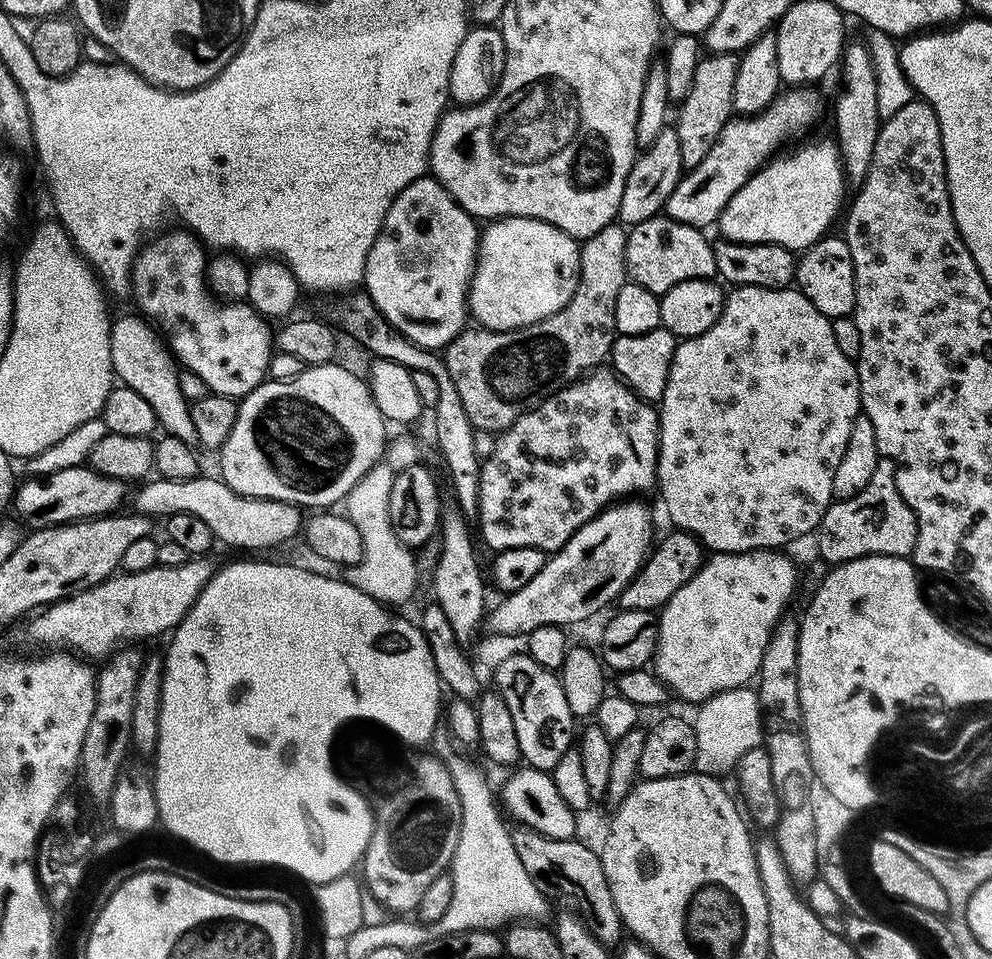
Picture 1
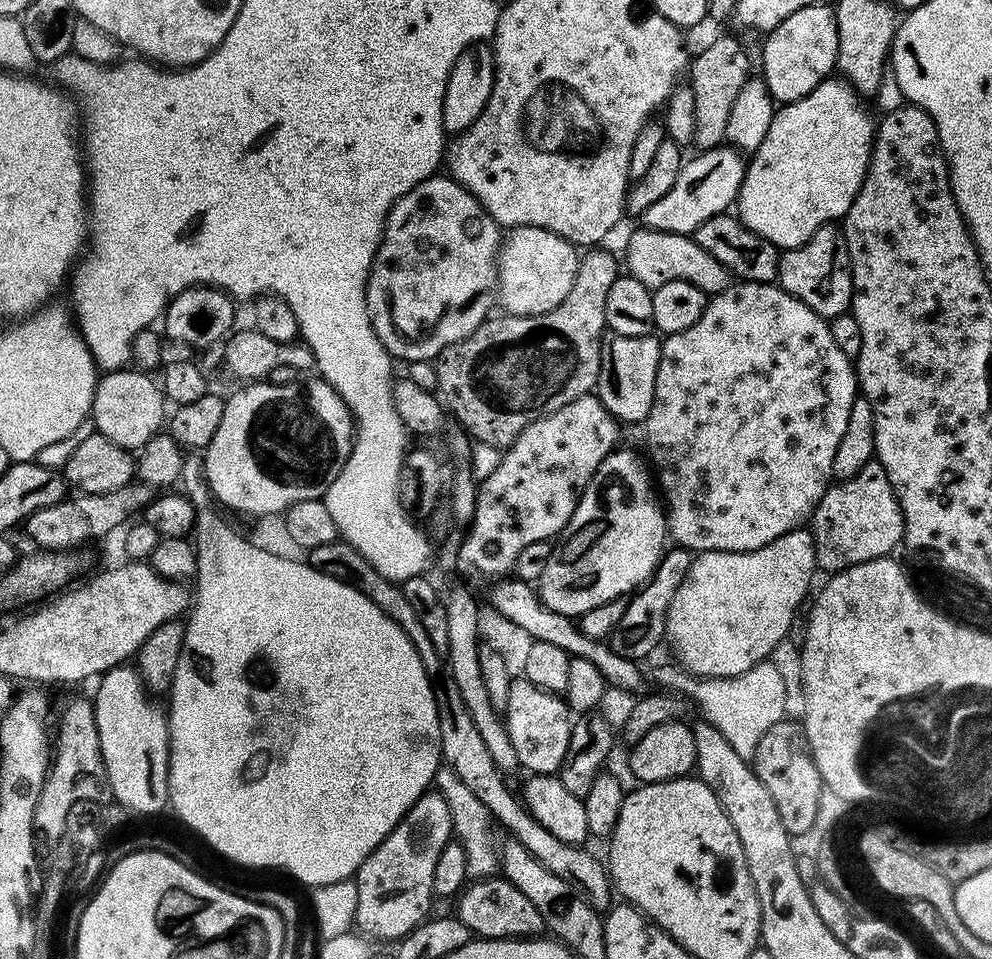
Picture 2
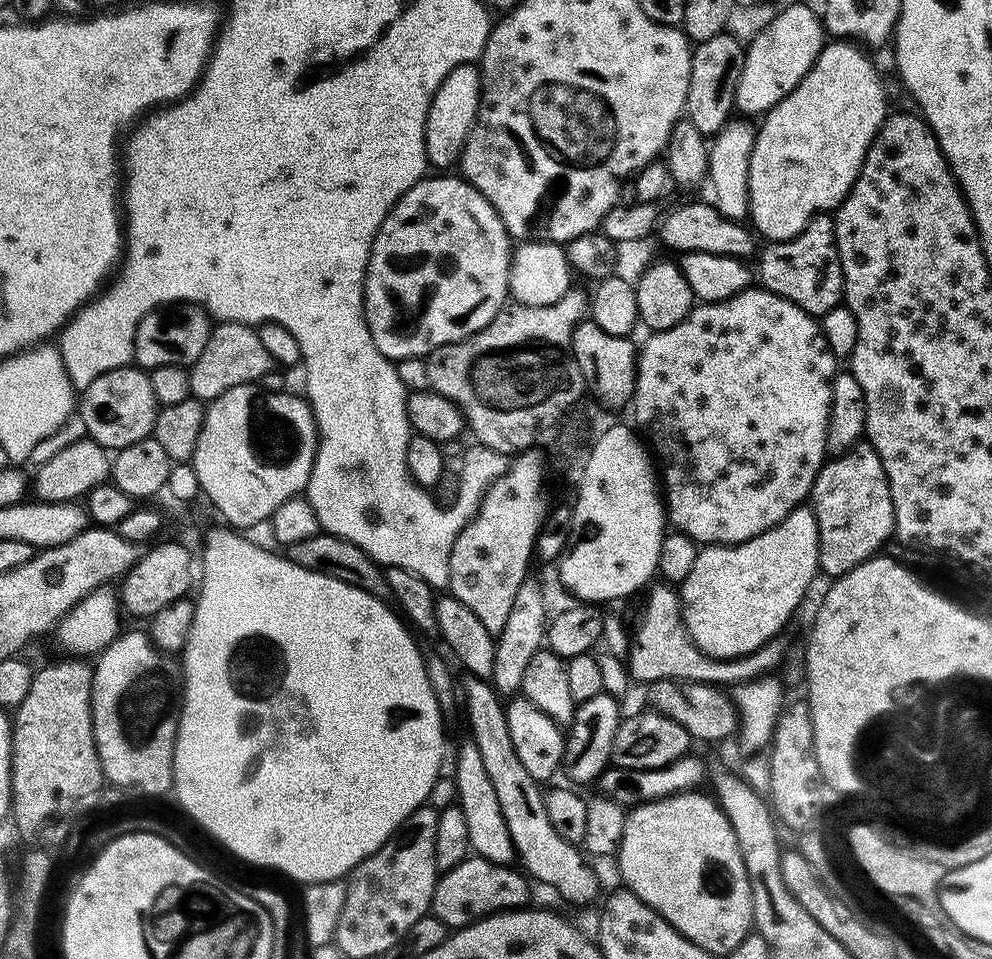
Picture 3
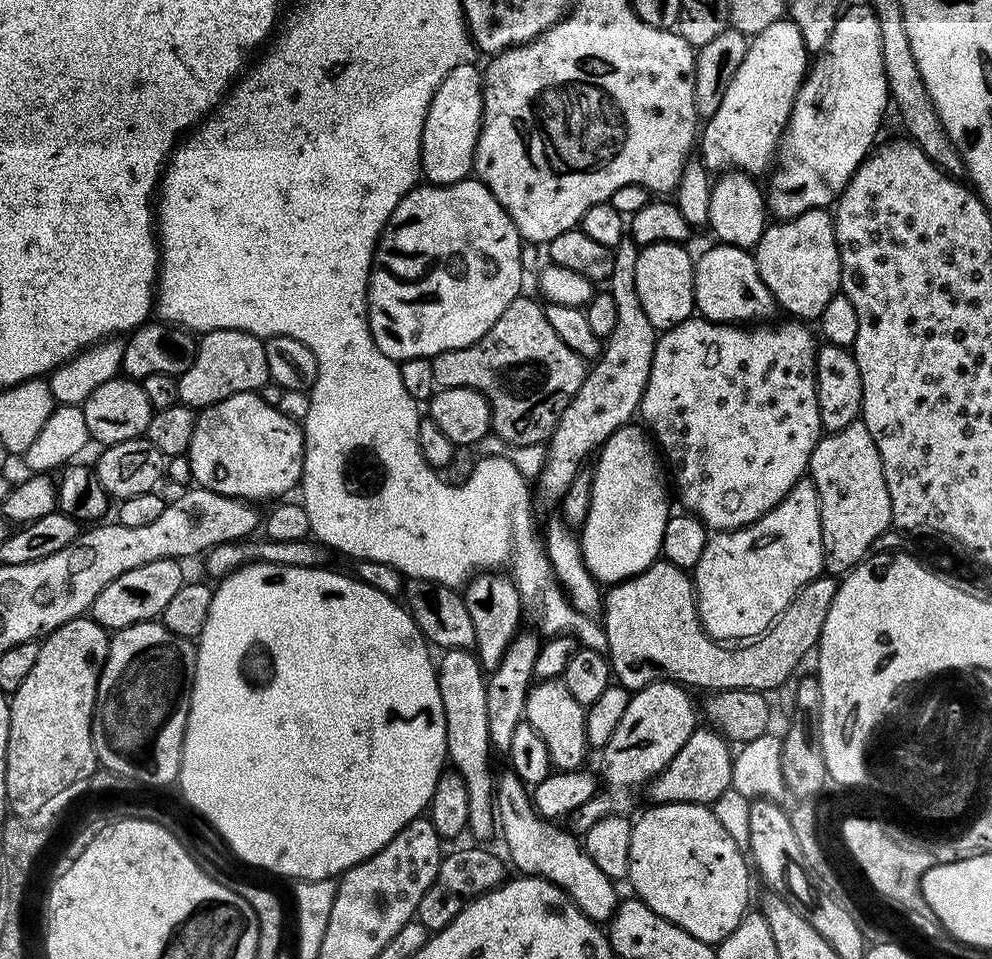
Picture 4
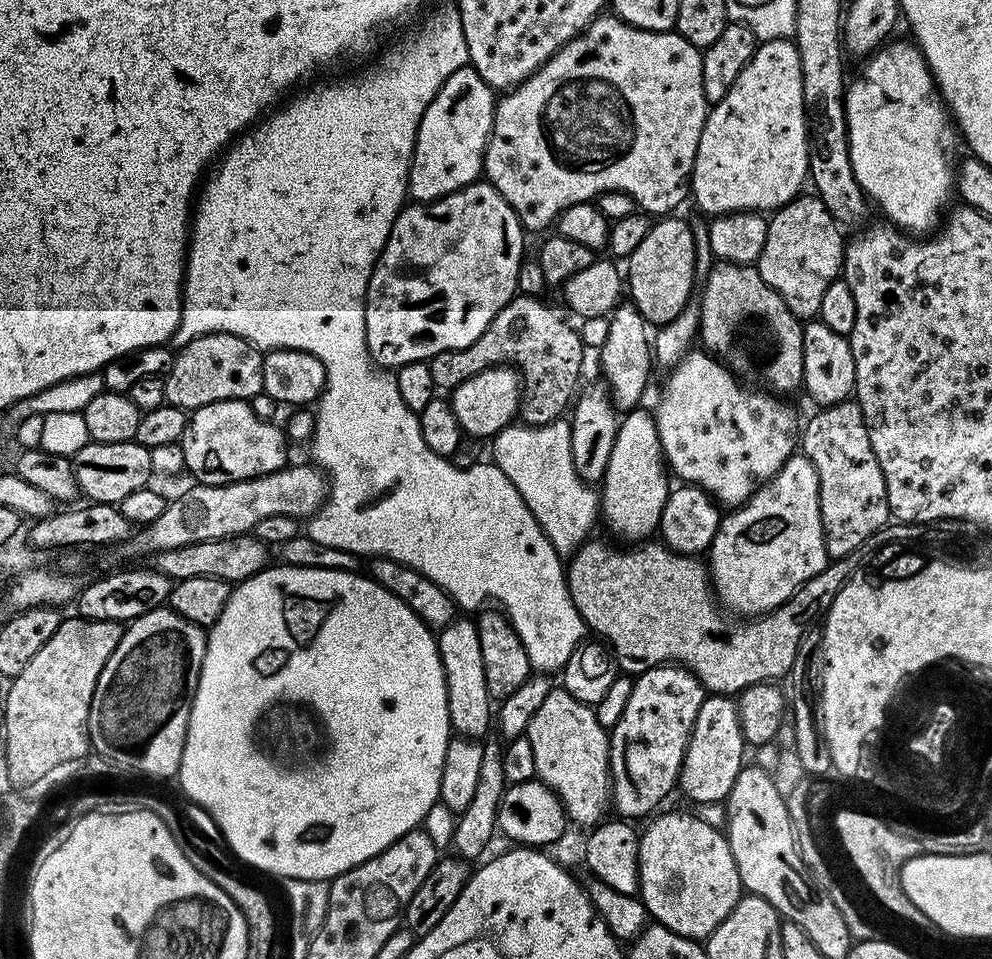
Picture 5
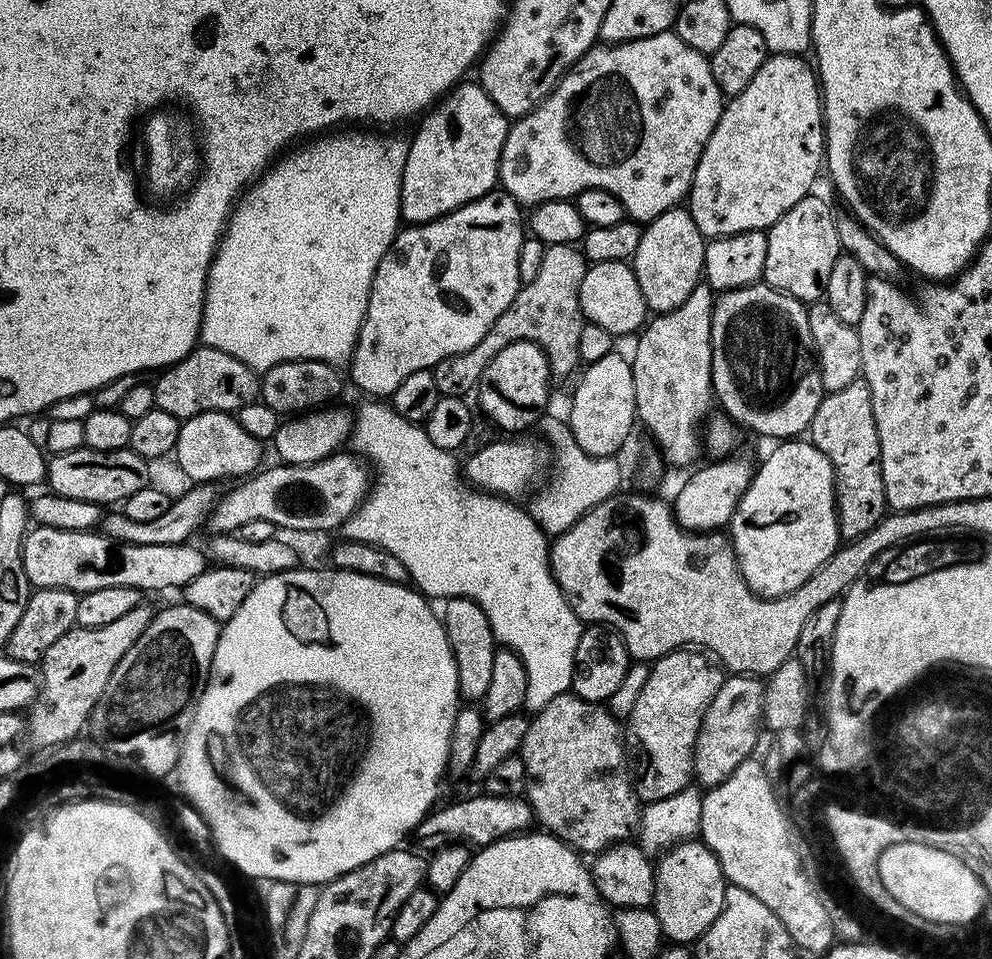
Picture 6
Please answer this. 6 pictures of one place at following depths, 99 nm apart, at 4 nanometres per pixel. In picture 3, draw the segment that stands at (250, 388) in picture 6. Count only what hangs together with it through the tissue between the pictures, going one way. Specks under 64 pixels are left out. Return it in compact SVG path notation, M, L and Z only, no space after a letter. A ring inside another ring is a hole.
M220 322L213 327L206 350L198 354L198 362L187 369L189 390L195 399L211 402L234 386L256 384L273 368L274 361L266 351L266 346L262 346L262 338L255 327Z

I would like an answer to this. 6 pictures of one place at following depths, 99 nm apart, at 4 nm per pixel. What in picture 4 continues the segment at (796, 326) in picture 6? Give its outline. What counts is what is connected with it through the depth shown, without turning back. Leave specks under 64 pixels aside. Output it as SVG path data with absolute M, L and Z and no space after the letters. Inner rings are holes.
M719 242L695 257L694 270L694 308L705 320L716 324L735 324L748 326L753 322L764 322L772 311L777 311L776 299L770 294L762 274L758 274L755 255L747 248L730 246Z

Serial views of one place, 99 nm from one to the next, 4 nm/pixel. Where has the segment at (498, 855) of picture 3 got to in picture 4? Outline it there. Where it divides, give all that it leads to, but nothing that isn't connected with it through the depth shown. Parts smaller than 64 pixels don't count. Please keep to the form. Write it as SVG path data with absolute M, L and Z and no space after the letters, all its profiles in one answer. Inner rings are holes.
M485 688L481 690L444 690L443 713L446 714L447 759L455 772L463 778L467 792L467 831L478 840L486 842L496 832L495 781L490 768L492 755L489 738L489 719L486 717Z

